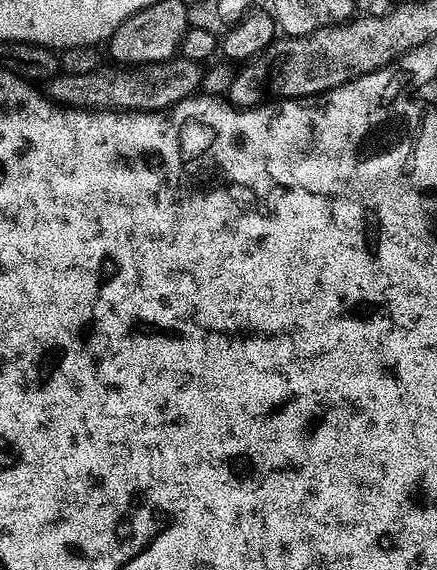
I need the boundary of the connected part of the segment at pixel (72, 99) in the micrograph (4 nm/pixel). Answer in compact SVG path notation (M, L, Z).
M173 58L135 66L101 66L90 74L70 74L65 71L47 81L46 92L57 103L89 110L119 110L122 112L161 112L187 96L197 95L204 83L205 69L195 60Z

